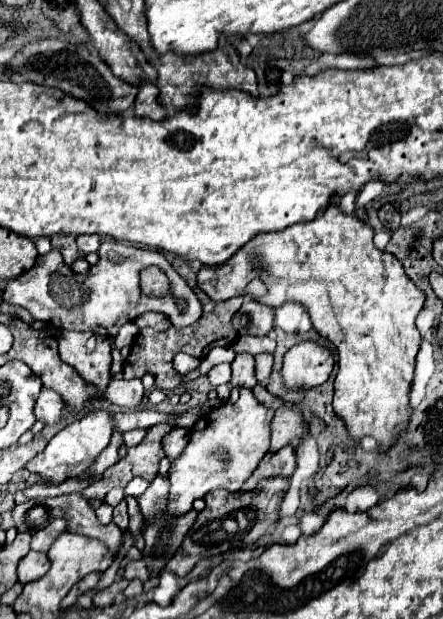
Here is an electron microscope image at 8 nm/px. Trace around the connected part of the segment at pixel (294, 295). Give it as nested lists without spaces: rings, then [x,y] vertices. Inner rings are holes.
[[[338,195],[330,199],[330,207],[320,211],[314,221],[296,223],[274,233],[258,233],[224,265],[202,267],[198,273],[198,287],[212,301],[250,295],[254,301],[270,307],[280,307],[288,301],[304,305],[318,335],[336,345],[338,375],[334,381],[332,405],[334,413],[344,421],[348,435],[354,441],[374,437],[382,453],[398,443],[400,435],[394,435],[394,429],[398,427],[400,433],[404,433],[410,421],[408,395],[414,379],[416,353],[422,341],[416,329],[416,315],[424,307],[424,293],[404,273],[402,263],[398,263],[394,255],[386,253],[384,263],[384,253],[374,247],[372,227],[356,215],[344,215]]]

